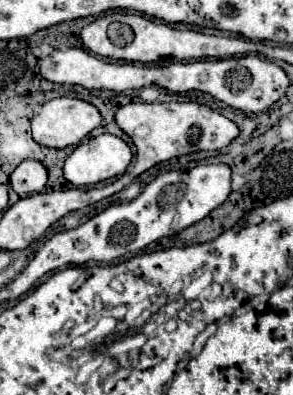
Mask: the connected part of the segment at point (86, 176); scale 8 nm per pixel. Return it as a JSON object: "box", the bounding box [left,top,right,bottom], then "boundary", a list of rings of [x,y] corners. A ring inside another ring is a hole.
{"box":[63,134,131,186],"boundary":[[[101,134],[79,144],[65,160],[63,172],[73,186],[95,186],[121,176],[129,166],[131,148],[113,134]]]}

